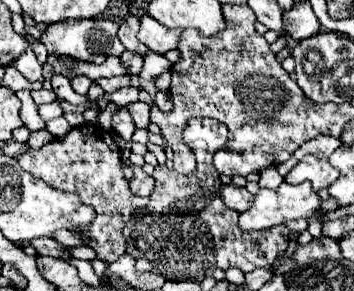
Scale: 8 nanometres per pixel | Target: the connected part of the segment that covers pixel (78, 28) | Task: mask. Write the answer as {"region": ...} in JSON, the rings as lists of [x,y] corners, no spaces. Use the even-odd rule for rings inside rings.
{"region":[[[63,20],[59,24],[49,24],[47,30],[41,34],[41,42],[45,44],[47,52],[57,56],[57,60],[65,66],[75,60],[101,64],[107,56],[121,56],[125,50],[125,46],[117,38],[117,30],[119,24],[111,20]]]}

